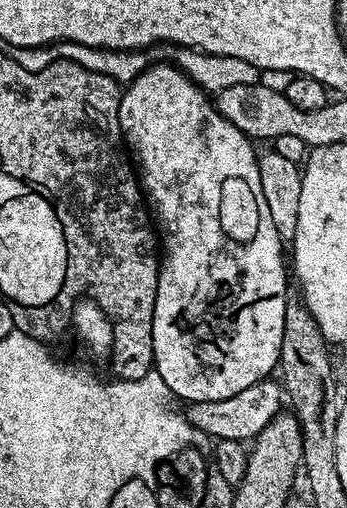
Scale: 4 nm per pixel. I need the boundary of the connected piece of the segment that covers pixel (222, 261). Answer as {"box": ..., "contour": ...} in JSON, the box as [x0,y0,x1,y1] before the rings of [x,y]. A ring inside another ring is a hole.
{"box":[119,64,291,404],"contour":[[[157,64],[150,65],[149,69],[144,70],[134,82],[130,82],[124,87],[121,103],[119,104],[119,124],[121,125],[121,136],[124,145],[128,147],[132,157],[135,159],[135,166],[139,171],[140,185],[147,195],[148,201],[151,203],[151,210],[155,215],[156,225],[159,227],[159,242],[163,247],[163,257],[160,259],[159,269],[157,271],[157,295],[155,296],[155,312],[153,313],[153,327],[151,328],[155,373],[163,380],[166,391],[168,391],[174,399],[176,399],[175,397],[182,398],[182,403],[188,404],[190,402],[206,402],[207,400],[227,400],[231,396],[235,396],[235,392],[243,392],[243,388],[251,388],[251,384],[255,384],[259,381],[259,374],[257,374],[257,329],[261,326],[261,306],[278,305],[277,307],[280,307],[287,298],[287,295],[285,295],[285,285],[291,282],[290,275],[287,273],[287,254],[286,251],[285,254],[281,251],[281,249],[283,249],[283,243],[279,236],[279,232],[275,232],[275,220],[271,220],[271,208],[267,206],[267,196],[263,194],[263,184],[259,178],[259,164],[257,163],[259,154],[258,151],[253,151],[253,146],[255,146],[254,139],[246,136],[239,128],[235,128],[235,124],[231,124],[227,121],[217,110],[214,99],[210,97],[206,91],[202,90],[200,86],[195,85],[187,74],[182,70],[178,70],[176,65],[173,64],[169,64],[169,66],[157,66]]]}

